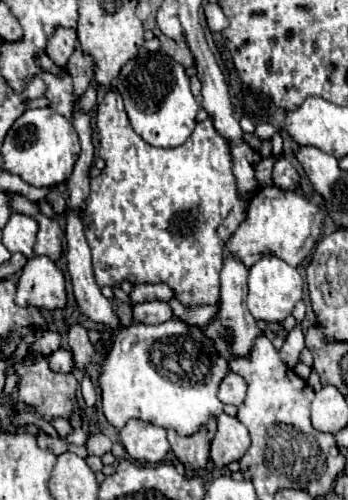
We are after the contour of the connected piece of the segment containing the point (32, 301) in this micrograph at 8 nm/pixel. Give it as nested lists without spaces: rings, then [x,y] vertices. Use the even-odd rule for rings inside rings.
[[[46,256],[30,258],[20,274],[16,304],[56,310],[66,306],[66,282],[60,268]]]

